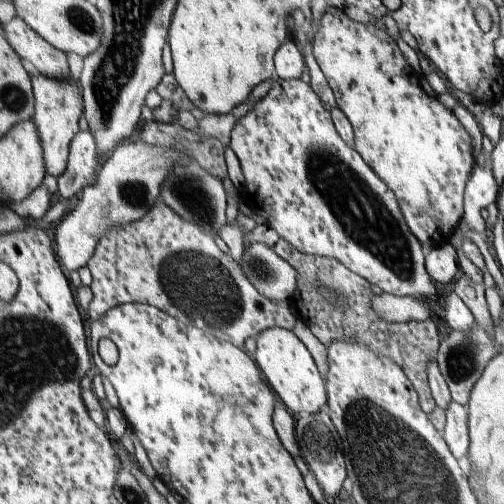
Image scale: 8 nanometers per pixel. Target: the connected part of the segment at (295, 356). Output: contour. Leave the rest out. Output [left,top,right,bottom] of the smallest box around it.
[254,327,327,416]

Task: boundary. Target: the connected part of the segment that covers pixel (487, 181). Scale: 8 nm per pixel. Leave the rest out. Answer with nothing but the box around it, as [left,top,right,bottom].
[461,134,499,234]

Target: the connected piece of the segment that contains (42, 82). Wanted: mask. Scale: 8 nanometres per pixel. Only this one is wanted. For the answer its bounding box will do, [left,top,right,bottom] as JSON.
[32,72,82,176]

